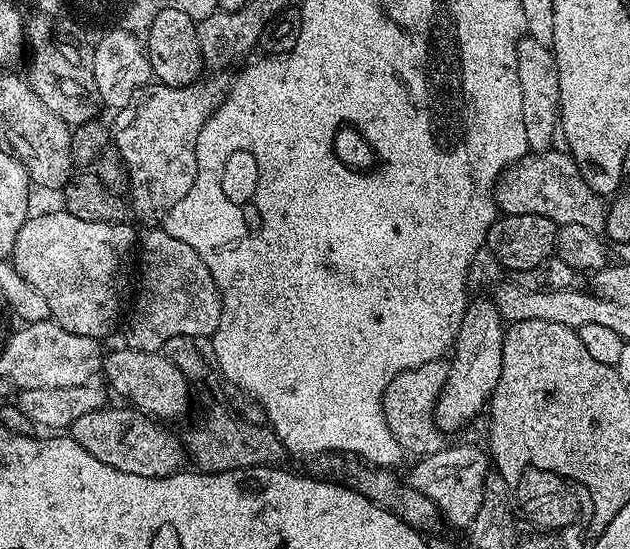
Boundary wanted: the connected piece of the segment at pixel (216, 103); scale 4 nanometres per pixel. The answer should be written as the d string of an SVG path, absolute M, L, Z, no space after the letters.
M212 74L212 77L201 78L195 80L193 84L187 84L186 86L166 86L159 82L149 82L140 88L135 94L131 102L128 103L124 108L119 109L115 113L116 116L116 128L114 124L114 146L122 154L124 164L128 167L128 182L130 185L130 208L140 220L156 220L152 222L163 221L164 217L167 216L170 209L174 206L178 206L178 202L182 202L182 198L186 198L186 194L190 194L190 186L194 186L194 178L200 174L200 158L198 155L198 149L200 147L200 135L202 130L206 126L208 120L215 117L221 102L228 97L230 94L230 84L226 79L223 80L223 75Z

